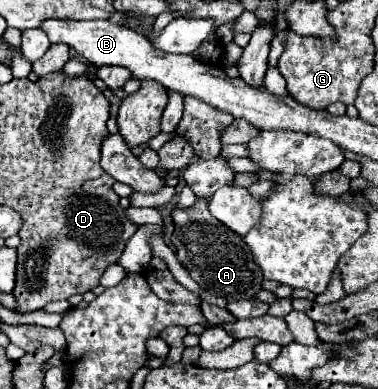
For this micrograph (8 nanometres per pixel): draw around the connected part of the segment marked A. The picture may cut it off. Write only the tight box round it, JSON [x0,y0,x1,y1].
[172,200,264,302]

